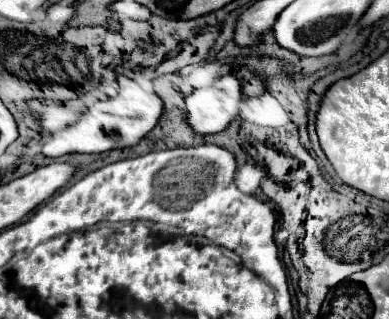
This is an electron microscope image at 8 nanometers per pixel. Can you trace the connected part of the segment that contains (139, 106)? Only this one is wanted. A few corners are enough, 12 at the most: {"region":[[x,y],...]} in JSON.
{"region":[[123,74],[41,146],[51,158],[135,146],[163,112],[161,98]]}

